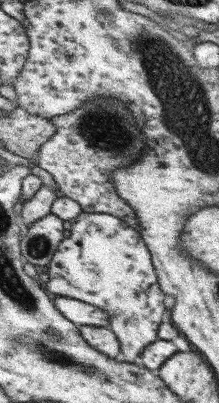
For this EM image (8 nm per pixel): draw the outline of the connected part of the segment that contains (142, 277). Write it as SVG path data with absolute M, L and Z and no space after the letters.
M83 212L72 225L71 232L71 236L63 241L54 261L49 265L52 280L45 287L47 291L59 296L80 299L108 311L111 318L110 327L118 333L123 344L123 355L119 360L133 363L137 357L142 357L152 343L160 340L160 330L167 313L167 295L163 293L158 270L154 264L154 254L142 232L116 215Z

